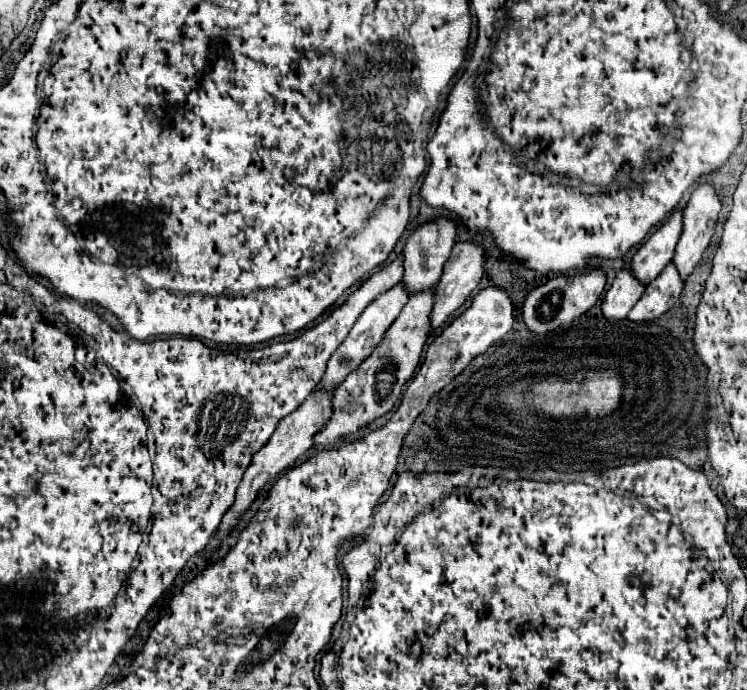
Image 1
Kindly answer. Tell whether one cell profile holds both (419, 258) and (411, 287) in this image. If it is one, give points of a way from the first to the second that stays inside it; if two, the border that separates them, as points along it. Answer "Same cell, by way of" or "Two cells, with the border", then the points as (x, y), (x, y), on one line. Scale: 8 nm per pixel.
Same cell, by way of (412, 273)

